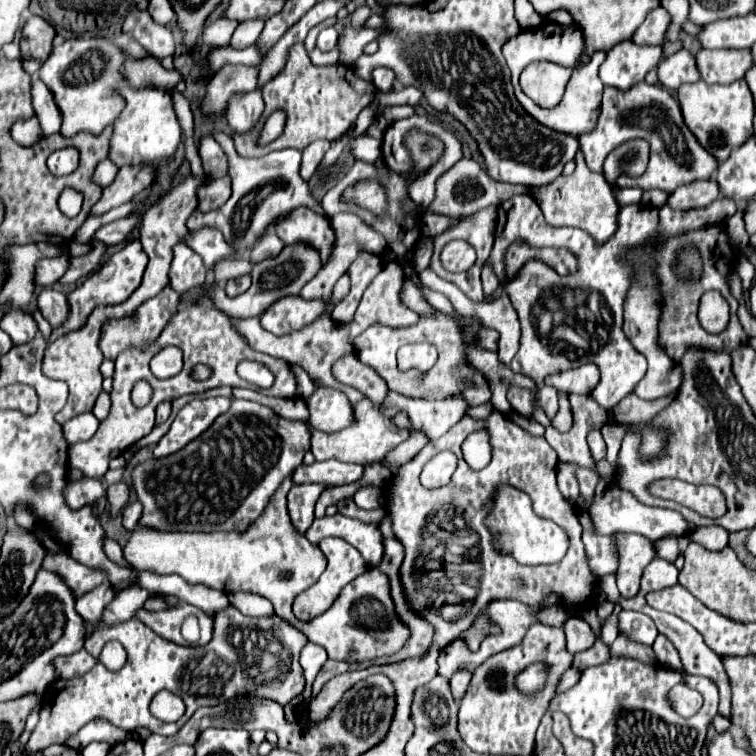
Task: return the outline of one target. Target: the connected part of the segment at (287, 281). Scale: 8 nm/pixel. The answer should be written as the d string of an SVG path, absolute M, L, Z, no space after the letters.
M290 244L280 252L280 256L262 260L260 264L250 264L248 256L244 256L242 260L236 260L236 258L220 260L220 264L216 264L216 268L210 270L214 274L214 278L232 278L236 274L248 274L250 272L252 274L252 286L244 294L236 296L228 302L218 302L214 306L232 318L260 316L264 312L264 308L268 308L268 304L274 304L276 300L280 300L280 296L290 296L290 294L298 296L302 286L308 280L312 280L318 270L320 270L320 256L312 246L306 246L306 244Z

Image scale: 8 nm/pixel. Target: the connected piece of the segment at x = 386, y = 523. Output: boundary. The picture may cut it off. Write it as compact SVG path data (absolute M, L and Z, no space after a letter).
M388 516L380 522L380 532L384 536L384 542L382 542L384 544L384 556L382 556L382 560L380 560L380 564L376 568L380 572L384 572L386 576L390 576L388 578L390 582L394 582L394 572L400 568L404 552L402 552L402 546L394 538L394 532L390 528L390 518Z

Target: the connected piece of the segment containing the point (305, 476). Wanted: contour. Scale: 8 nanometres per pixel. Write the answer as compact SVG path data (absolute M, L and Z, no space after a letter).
M328 460L328 462L314 462L312 466L300 464L294 470L292 478L294 478L294 484L320 482L320 484L340 486L340 484L358 482L362 474L364 474L364 466L360 464L342 464L338 460Z

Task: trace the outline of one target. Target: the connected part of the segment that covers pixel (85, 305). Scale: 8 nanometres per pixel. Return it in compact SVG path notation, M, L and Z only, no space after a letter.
M130 240L120 252L116 252L106 264L102 264L76 290L72 290L68 294L68 306L70 306L68 320L64 320L64 324L60 324L60 328L52 330L48 344L52 344L52 340L58 340L60 336L66 336L68 332L74 332L76 328L82 328L84 320L88 320L88 312L92 312L92 308L114 306L114 304L120 304L120 302L128 300L128 296L140 286L142 272L144 272L147 263L148 257L142 246L140 246L140 242L138 240Z

